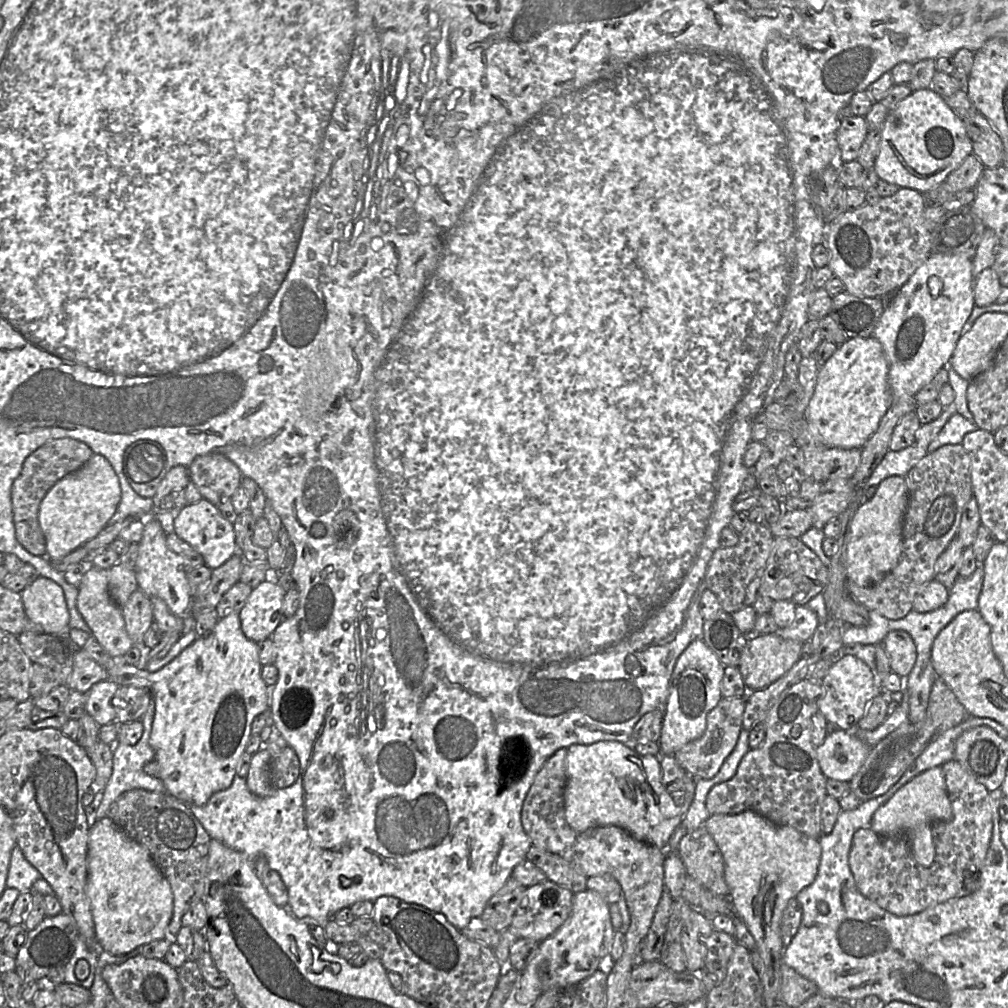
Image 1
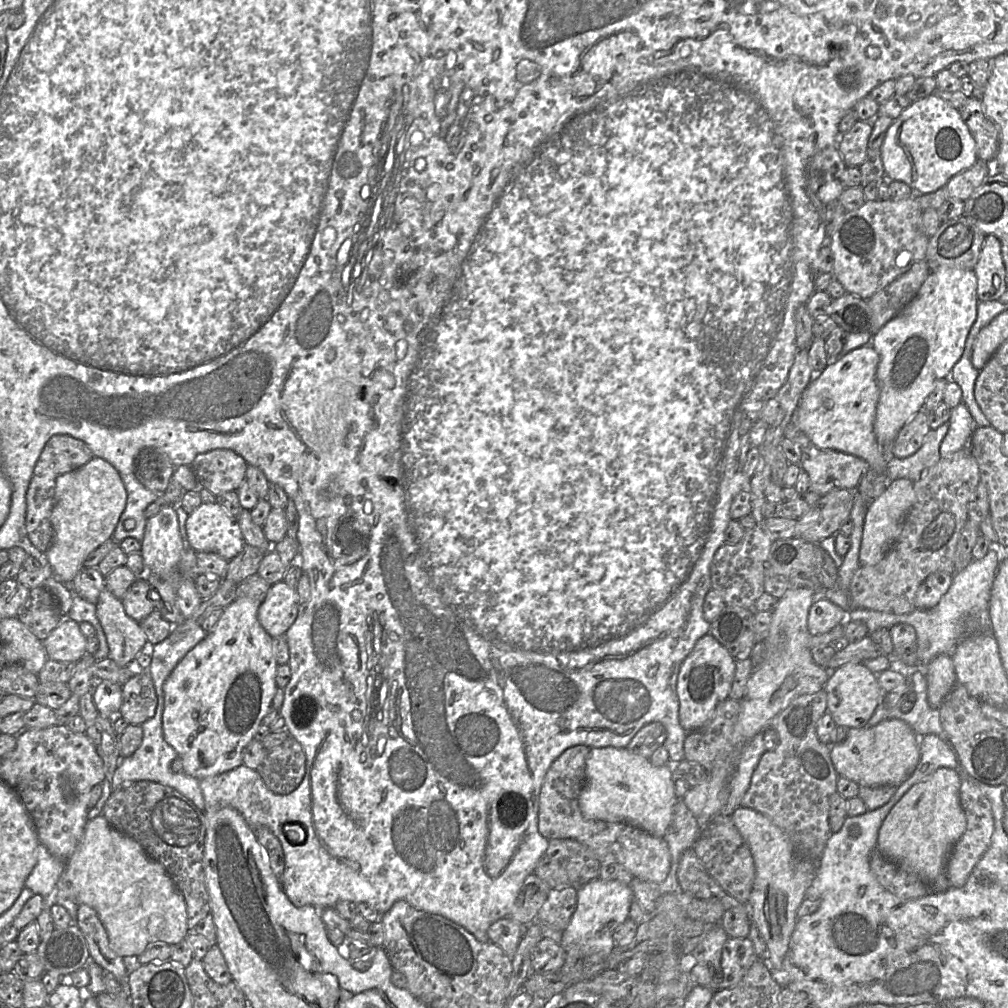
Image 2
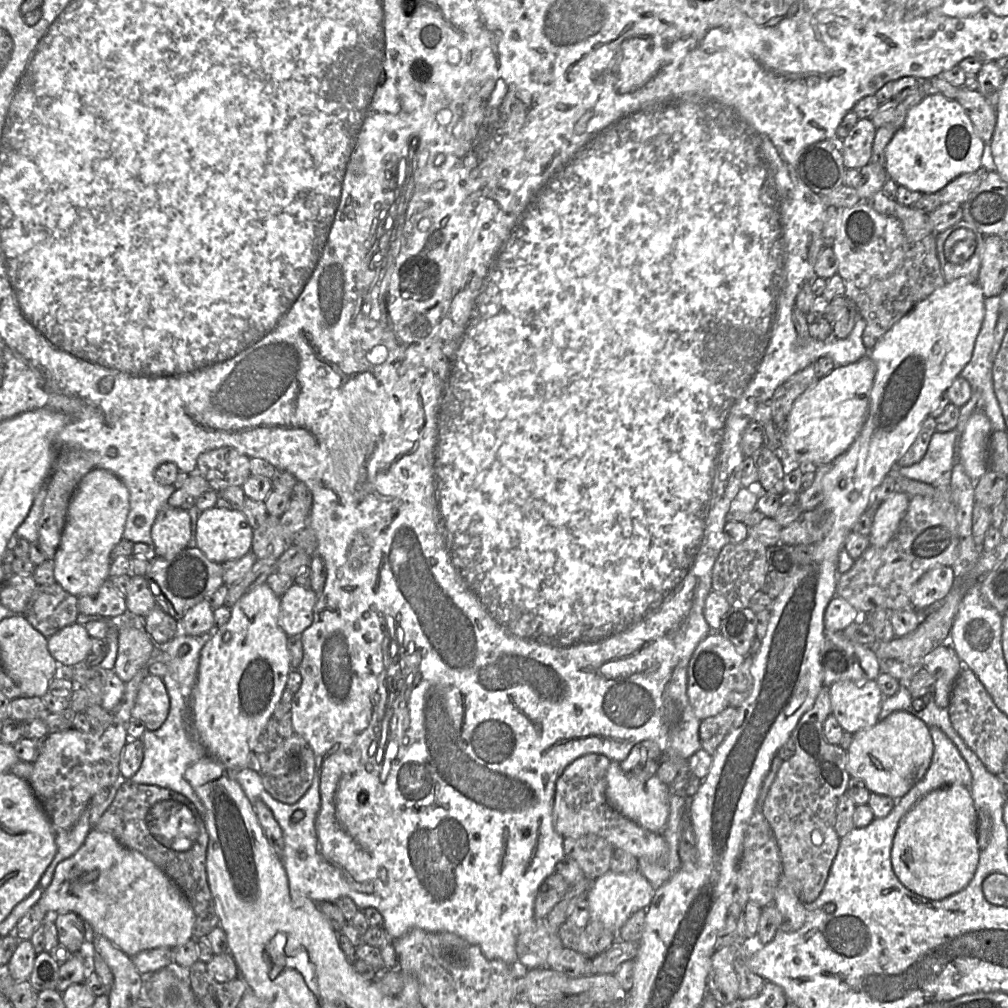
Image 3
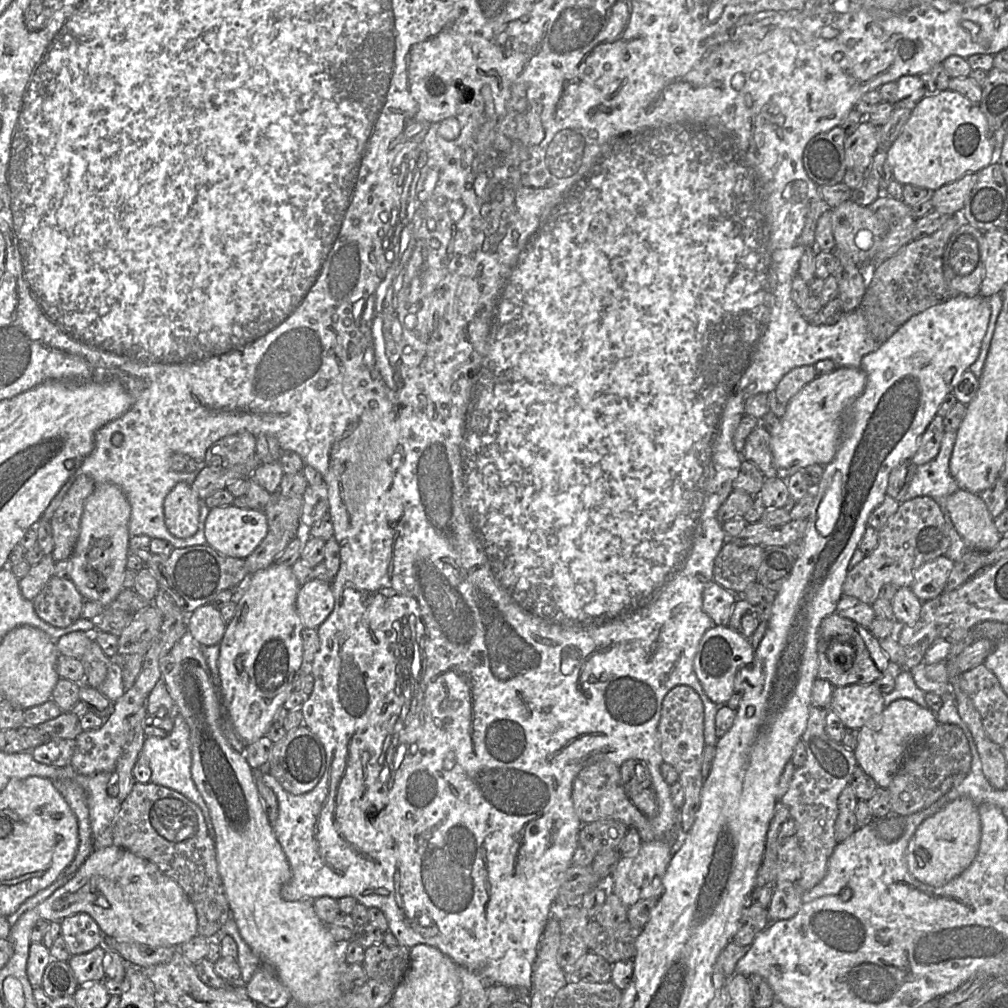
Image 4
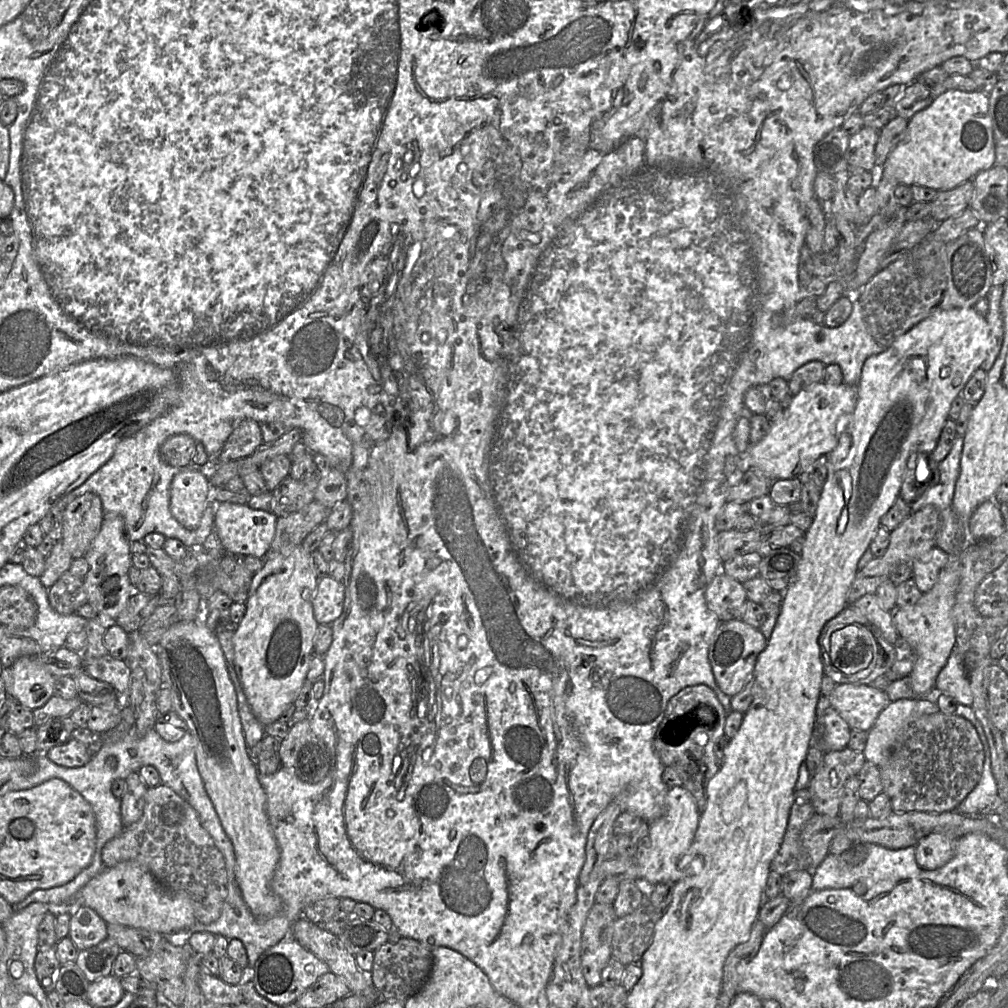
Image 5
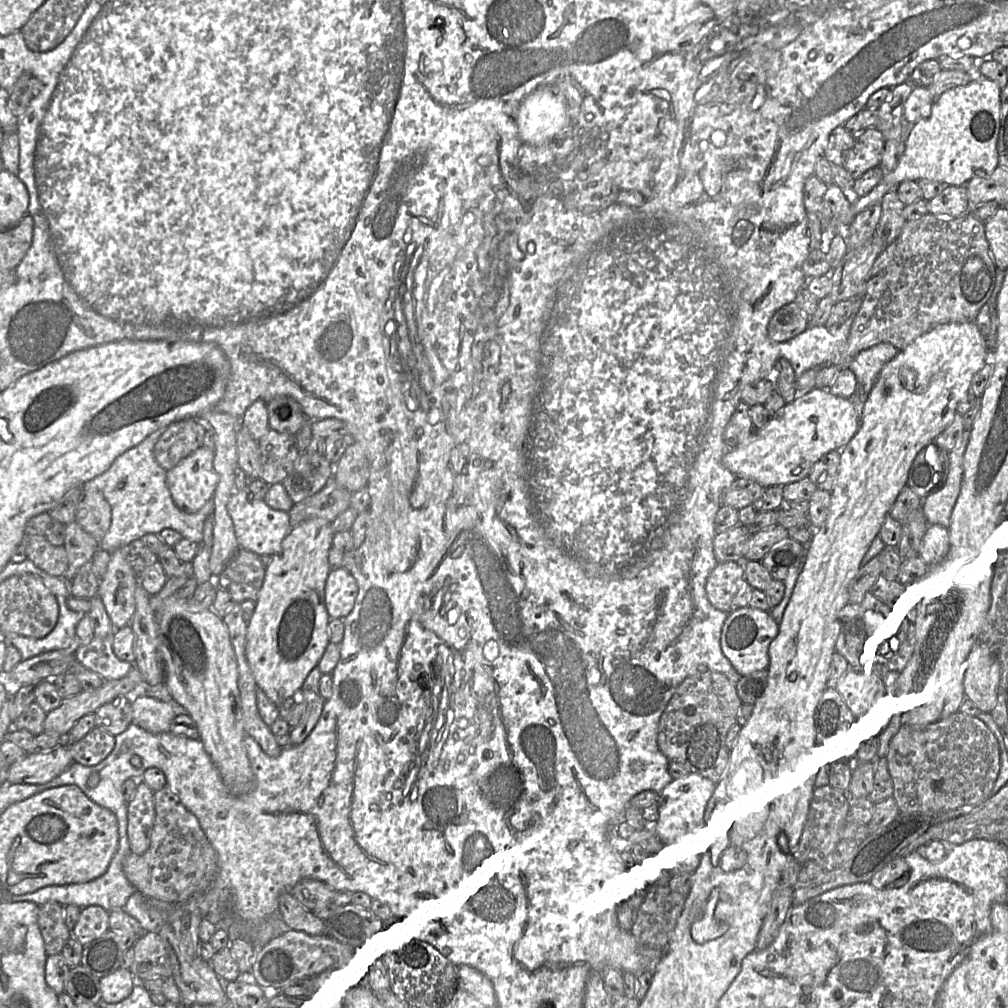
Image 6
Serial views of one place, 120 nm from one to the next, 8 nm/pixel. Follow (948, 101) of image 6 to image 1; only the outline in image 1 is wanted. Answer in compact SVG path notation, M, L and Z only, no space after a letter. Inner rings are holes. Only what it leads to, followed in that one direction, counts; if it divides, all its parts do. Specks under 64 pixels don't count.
M930 88L912 91L888 112L881 128L874 170L879 179L924 193L942 184L972 154L964 121Z

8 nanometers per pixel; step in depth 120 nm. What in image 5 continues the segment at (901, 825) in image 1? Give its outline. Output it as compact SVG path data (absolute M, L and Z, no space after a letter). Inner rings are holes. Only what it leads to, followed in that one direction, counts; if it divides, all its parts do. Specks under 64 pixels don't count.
M941 832L928 834L916 845L917 864L924 870L941 868L954 856L957 839Z

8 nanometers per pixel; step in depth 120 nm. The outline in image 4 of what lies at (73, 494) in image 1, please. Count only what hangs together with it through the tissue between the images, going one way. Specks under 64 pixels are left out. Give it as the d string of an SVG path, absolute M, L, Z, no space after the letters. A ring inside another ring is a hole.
M95 483L94 491L84 503L79 536L68 559L68 578L85 600L107 607L126 589L123 579L130 553L130 514L131 506L121 488L112 483Z

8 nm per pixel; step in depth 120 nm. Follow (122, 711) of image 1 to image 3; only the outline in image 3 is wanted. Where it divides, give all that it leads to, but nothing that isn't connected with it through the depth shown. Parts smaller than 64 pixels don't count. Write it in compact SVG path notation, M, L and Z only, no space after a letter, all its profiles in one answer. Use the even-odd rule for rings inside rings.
M148 675L143 679L131 715L140 721L147 730L159 729L170 711L170 698L162 678Z

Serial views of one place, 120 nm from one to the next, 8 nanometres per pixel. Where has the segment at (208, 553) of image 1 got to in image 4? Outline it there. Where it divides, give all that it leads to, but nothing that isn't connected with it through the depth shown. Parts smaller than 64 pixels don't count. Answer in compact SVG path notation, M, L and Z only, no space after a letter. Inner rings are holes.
M232 504L212 508L204 525L207 545L224 556L242 559L247 558L258 547L268 531L267 517L263 511L238 508Z

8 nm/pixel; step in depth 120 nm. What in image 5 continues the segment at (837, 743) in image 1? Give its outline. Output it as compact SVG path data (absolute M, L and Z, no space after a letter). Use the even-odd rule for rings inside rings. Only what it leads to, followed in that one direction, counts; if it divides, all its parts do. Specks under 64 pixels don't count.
M932 697L904 698L888 702L872 728L867 731L867 742L863 750L865 760L882 768L908 725L922 715L938 711Z

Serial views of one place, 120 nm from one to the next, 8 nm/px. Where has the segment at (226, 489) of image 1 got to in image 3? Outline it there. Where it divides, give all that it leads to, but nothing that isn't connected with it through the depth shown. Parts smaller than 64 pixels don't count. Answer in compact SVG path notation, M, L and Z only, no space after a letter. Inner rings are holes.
M230 447L212 449L199 455L196 472L208 481L215 492L220 492L228 487L242 486L251 475L250 457Z

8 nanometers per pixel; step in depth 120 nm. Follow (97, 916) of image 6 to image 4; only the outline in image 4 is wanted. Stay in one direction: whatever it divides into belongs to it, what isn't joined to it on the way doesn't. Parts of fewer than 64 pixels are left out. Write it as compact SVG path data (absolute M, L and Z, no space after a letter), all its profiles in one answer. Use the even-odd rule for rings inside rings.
M76 913L60 921L61 935L72 955L88 953L105 945L105 936L96 921L86 913Z

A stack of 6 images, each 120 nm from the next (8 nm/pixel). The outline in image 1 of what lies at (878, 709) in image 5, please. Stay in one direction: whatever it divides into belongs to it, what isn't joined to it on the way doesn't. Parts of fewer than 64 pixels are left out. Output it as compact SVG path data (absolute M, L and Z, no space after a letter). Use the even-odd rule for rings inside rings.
M844 655L830 668L821 685L823 693L818 702L818 711L840 730L856 731L859 720L876 696L875 675L869 666L855 655Z

